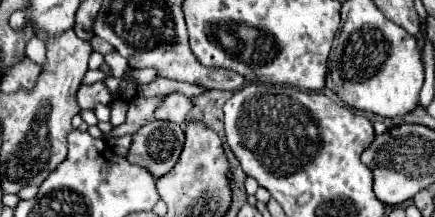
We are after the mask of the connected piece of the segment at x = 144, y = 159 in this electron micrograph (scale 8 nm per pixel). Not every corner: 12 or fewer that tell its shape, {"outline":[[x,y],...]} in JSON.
{"outline":[[152,120],[132,136],[128,160],[156,178],[180,158],[184,128]]}

